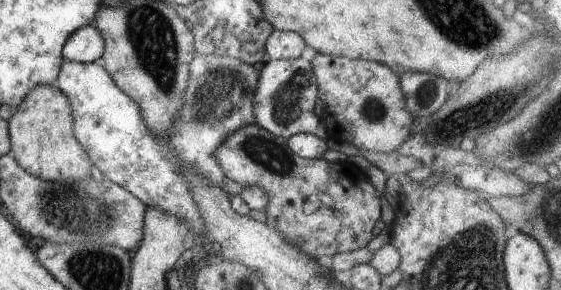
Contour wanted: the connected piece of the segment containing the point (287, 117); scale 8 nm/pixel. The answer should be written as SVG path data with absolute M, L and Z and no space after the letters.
M302 57L267 60L260 71L259 84L253 98L255 124L286 139L303 132L315 134L327 141L329 137L325 126L313 111L317 98L320 98L319 87L311 61Z

